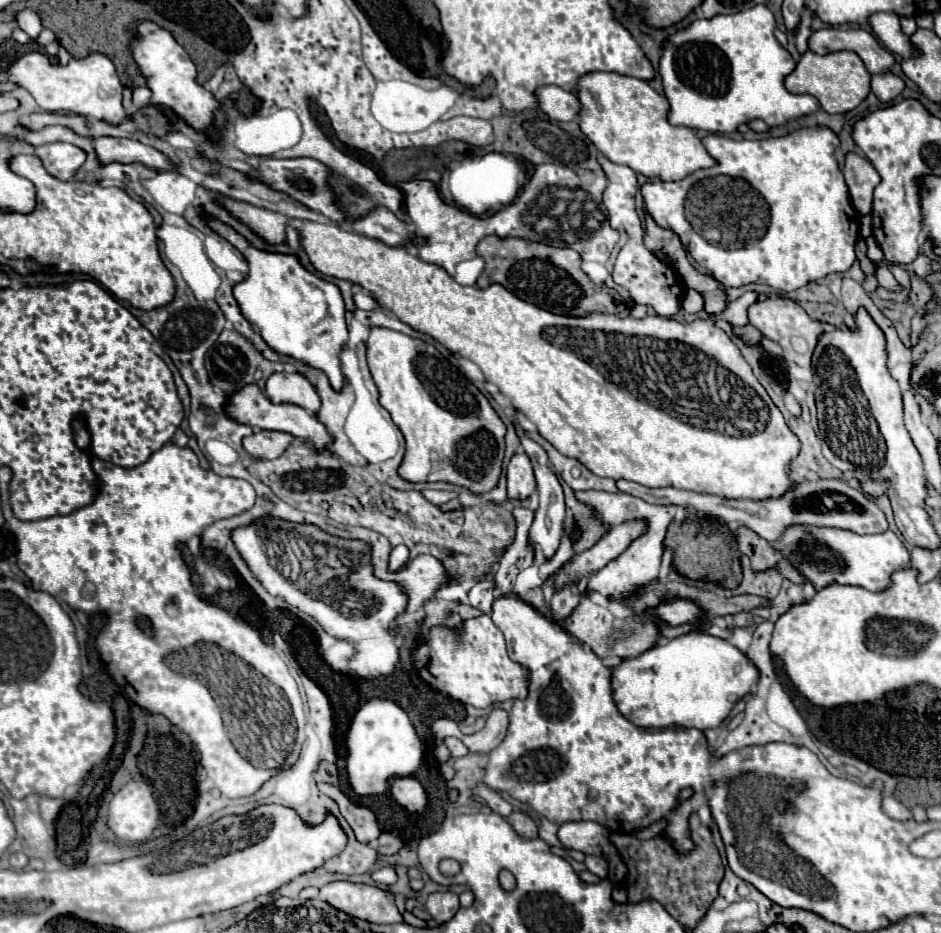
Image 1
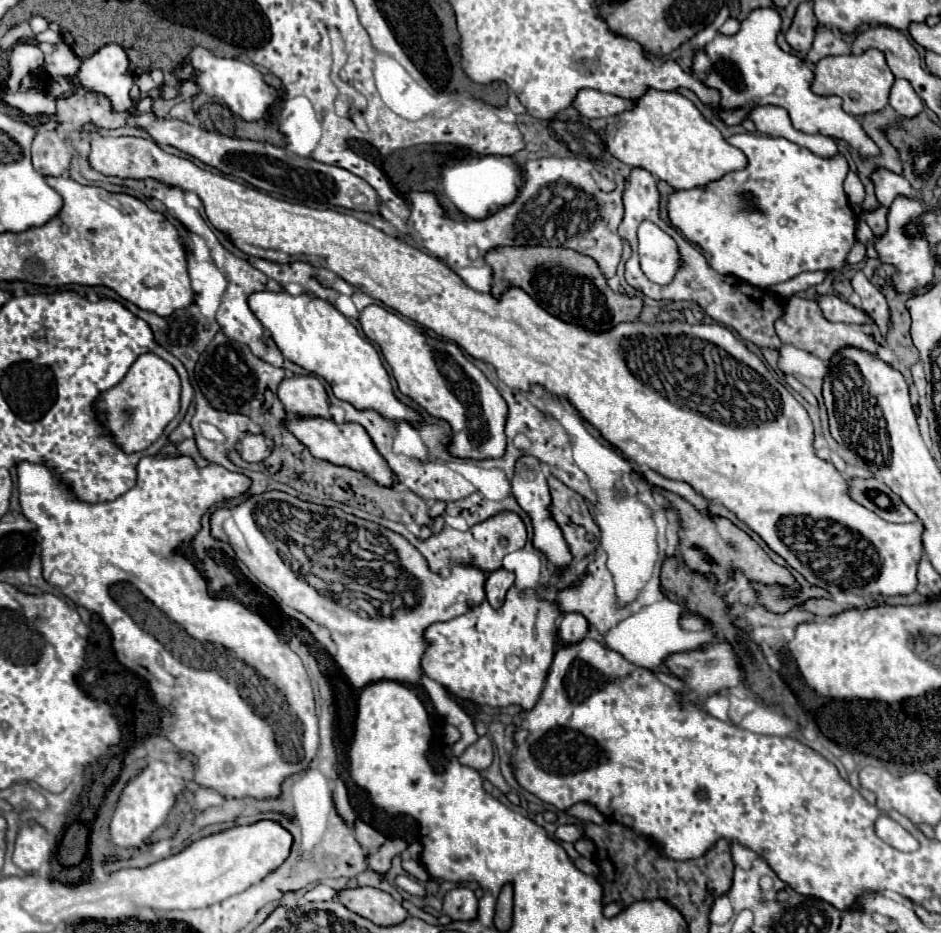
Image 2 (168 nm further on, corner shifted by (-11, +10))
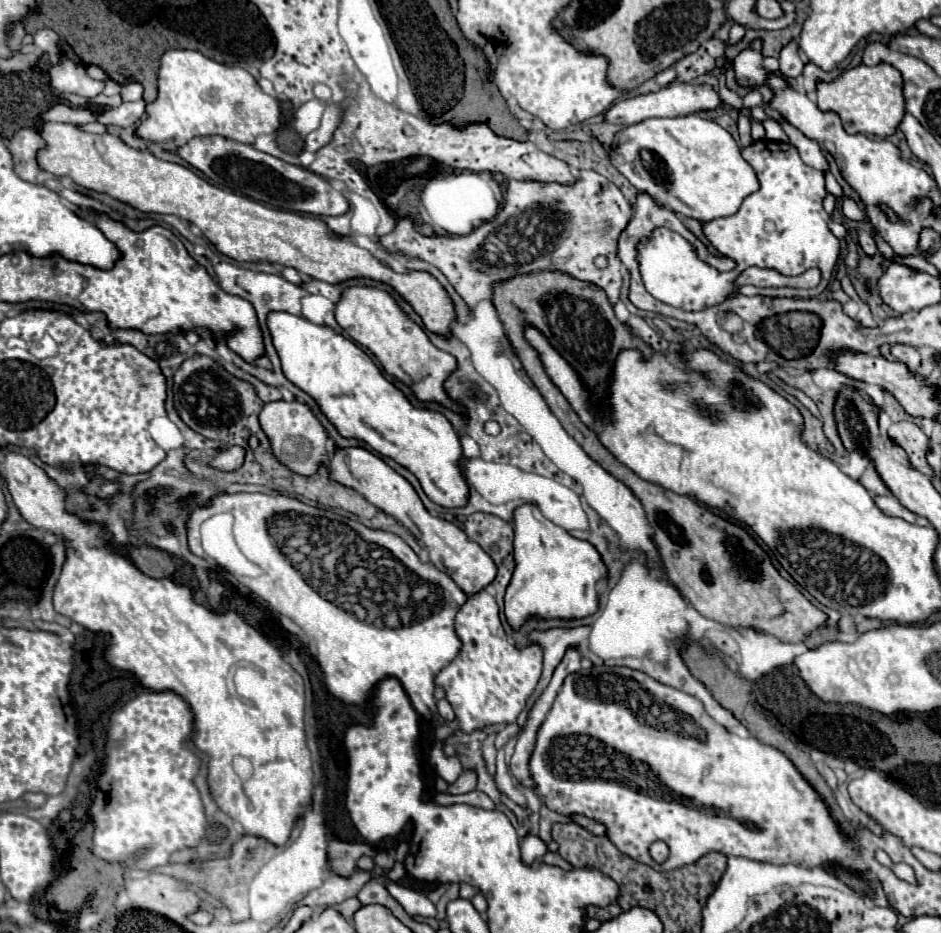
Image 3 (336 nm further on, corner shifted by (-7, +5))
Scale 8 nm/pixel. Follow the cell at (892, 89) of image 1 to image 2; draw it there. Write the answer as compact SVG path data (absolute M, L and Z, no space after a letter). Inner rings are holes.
M895 79L889 95L889 105L899 113L913 117L923 109L923 103L907 79Z

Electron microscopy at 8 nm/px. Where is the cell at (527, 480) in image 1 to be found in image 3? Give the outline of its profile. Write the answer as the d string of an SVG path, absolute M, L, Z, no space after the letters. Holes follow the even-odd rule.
M535 504L515 510L513 558L515 570L505 590L505 618L511 630L519 630L529 618L581 620L599 610L597 582L607 580L607 566L595 546L571 536L565 528L547 520Z

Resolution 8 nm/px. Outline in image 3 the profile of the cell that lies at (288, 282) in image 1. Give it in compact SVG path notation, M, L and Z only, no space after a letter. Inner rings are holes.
M271 312L267 324L283 364L283 374L291 384L307 392L317 402L319 410L327 416L327 420L337 428L337 432L343 438L361 440L373 452L389 456L397 464L405 466L411 474L417 476L423 492L437 506L459 508L469 502L469 484L463 474L463 448L455 428L441 412L413 406L409 398L381 374L381 370L371 362L371 358L359 346L355 346L349 338L333 332L331 328L317 326L307 318L293 316L287 312Z

